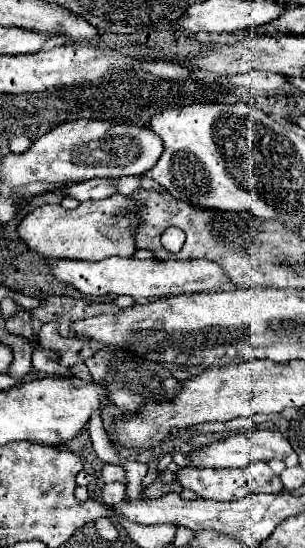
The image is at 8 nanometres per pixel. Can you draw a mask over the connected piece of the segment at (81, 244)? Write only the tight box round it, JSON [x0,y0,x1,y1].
[16,195,136,261]

